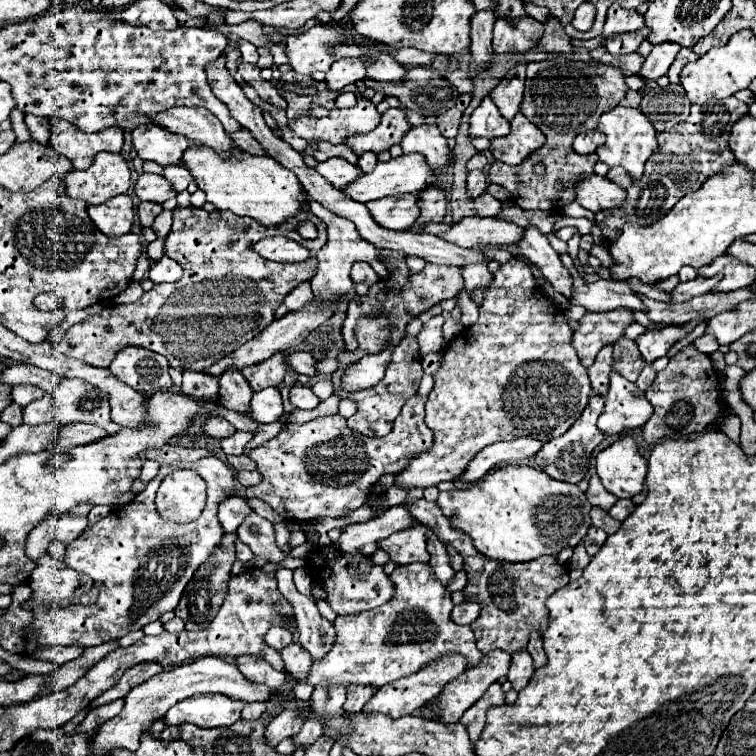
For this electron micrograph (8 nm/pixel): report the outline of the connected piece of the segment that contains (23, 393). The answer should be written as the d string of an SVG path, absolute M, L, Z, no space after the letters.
M12 386L12 402L20 406L28 406L34 400L40 400L44 396L44 390L36 386Z

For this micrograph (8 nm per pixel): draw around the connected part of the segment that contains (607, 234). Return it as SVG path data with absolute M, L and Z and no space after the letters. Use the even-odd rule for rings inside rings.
M726 98L724 102L712 102L706 106L692 106L690 116L676 124L668 132L658 134L658 152L654 152L644 168L644 176L640 180L630 180L622 168L612 168L608 178L628 190L628 200L624 206L616 210L602 210L596 214L596 224L602 228L604 242L614 242L620 236L620 230L626 222L650 226L656 224L662 216L666 216L672 206L688 194L688 190L698 190L706 178L720 172L724 166L734 162L734 154L728 148L728 136L732 124L748 112L748 106L740 100Z

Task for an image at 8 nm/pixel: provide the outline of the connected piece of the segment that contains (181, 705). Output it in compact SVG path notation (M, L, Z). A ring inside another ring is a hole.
M194 694L172 706L164 722L170 726L178 726L184 722L196 724L200 728L216 728L216 726L230 726L240 720L240 712L244 702L232 700L224 694Z

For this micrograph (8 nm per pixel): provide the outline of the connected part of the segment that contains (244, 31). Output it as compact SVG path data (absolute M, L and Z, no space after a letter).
M246 20L246 22L238 24L238 26L224 24L224 26L220 26L220 32L222 34L236 34L238 38L252 42L254 46L264 46L264 48L272 48L274 46L274 42L270 42L264 36L264 32L262 32L262 28L260 28L260 24L256 20Z

